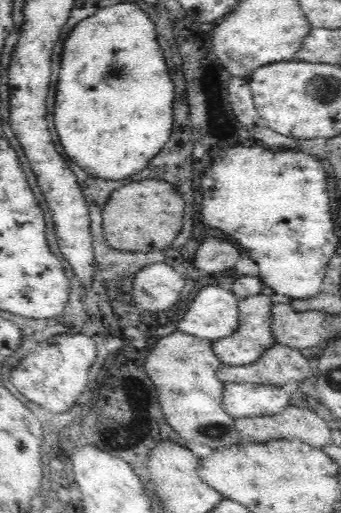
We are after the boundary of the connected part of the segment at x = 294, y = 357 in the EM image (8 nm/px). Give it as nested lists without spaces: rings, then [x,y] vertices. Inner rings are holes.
[[[274,343],[270,348],[265,349],[264,354],[246,366],[230,367],[228,365],[221,365],[218,369],[217,377],[220,382],[228,383],[254,383],[254,384],[280,384],[285,385],[290,381],[301,382],[309,378],[313,373],[310,368],[309,360],[300,353],[298,349]]]

